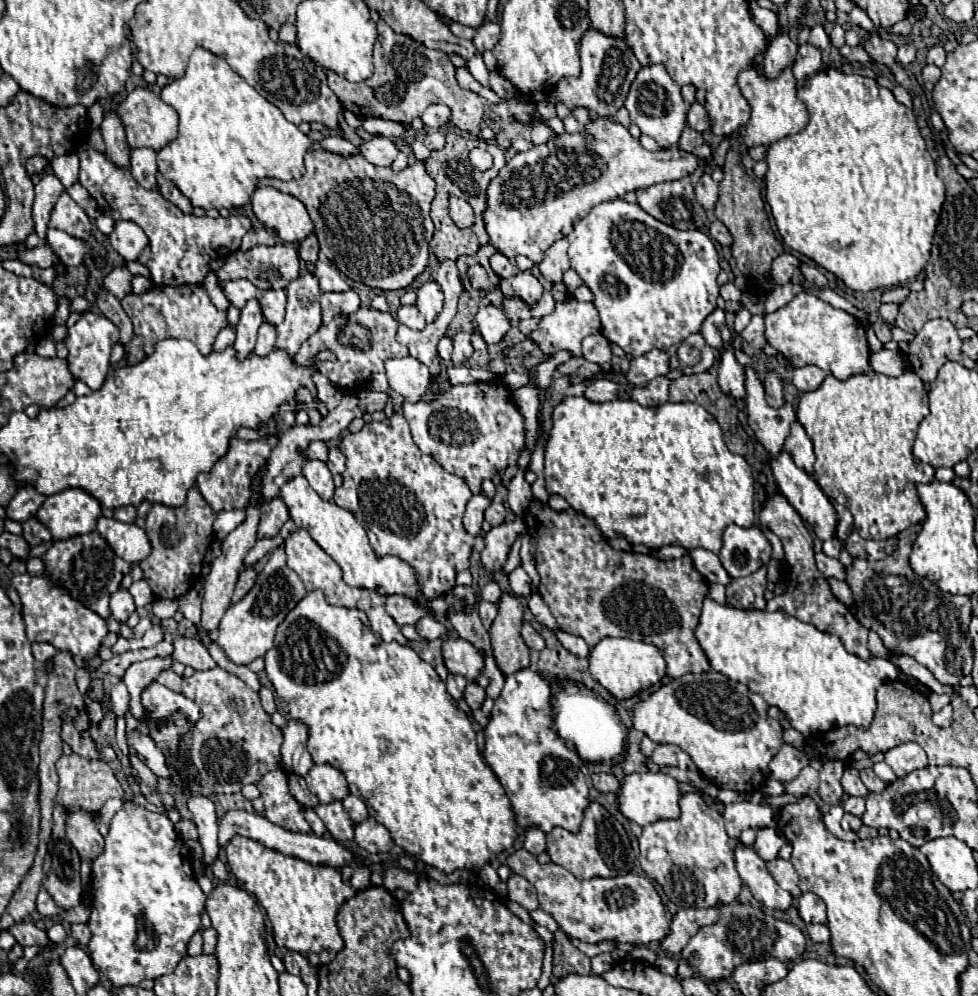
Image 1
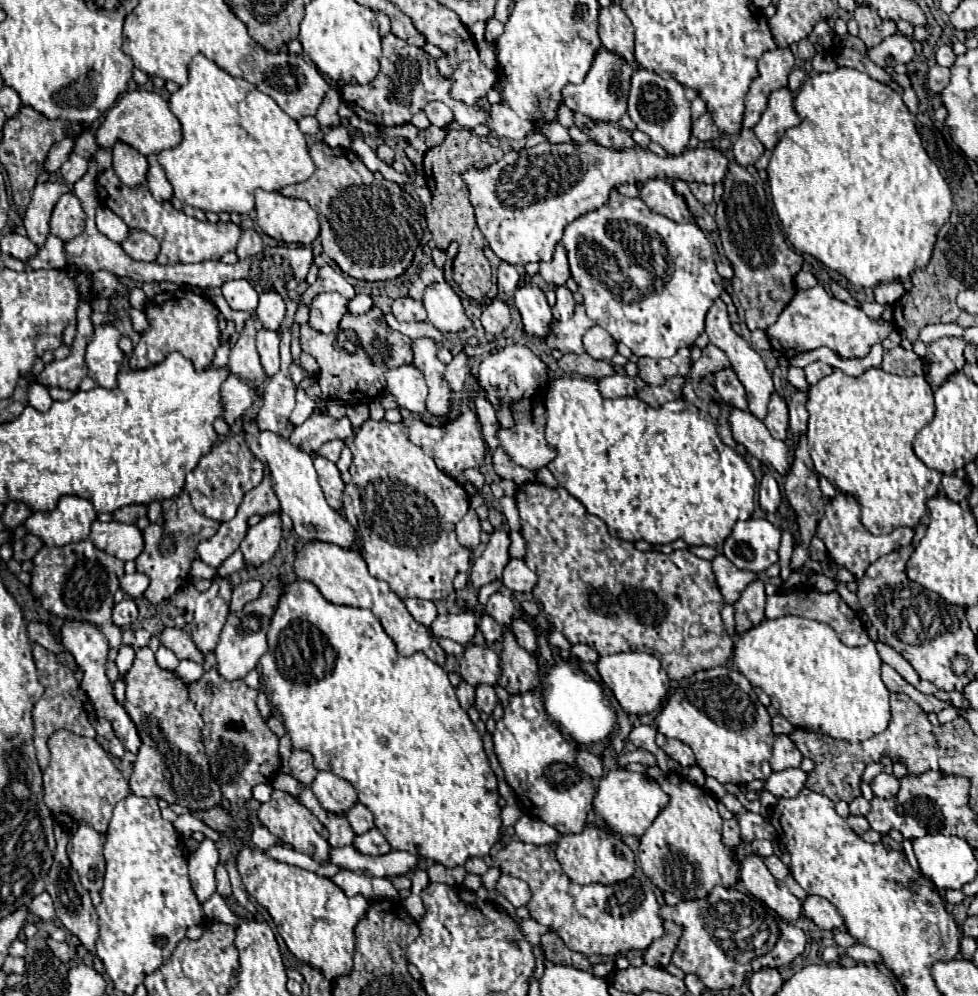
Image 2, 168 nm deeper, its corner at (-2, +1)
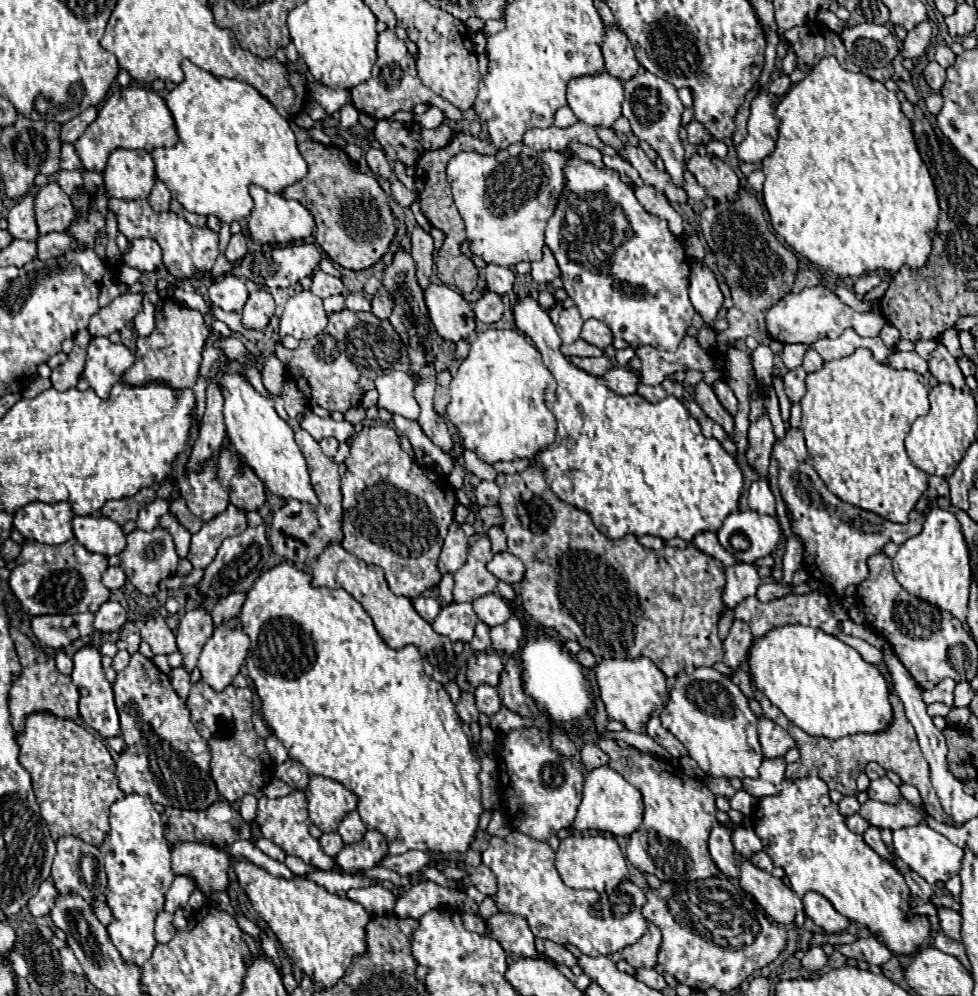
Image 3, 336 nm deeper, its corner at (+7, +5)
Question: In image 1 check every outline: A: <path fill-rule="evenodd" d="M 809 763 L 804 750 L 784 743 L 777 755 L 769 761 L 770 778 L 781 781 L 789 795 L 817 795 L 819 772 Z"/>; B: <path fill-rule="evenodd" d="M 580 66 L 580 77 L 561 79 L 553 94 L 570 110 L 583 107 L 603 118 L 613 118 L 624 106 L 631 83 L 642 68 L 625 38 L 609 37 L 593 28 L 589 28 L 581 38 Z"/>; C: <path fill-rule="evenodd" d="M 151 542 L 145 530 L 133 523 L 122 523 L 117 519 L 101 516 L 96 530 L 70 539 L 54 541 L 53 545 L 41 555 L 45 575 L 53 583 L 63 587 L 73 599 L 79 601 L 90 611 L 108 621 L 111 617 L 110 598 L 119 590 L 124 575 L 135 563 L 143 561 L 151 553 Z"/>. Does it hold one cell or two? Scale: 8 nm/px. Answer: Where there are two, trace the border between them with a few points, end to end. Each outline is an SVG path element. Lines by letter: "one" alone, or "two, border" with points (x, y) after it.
A: two, border (808, 766), (805, 766), (797, 775), (783, 783)
B: one
C: two, border (96, 529), (108, 546), (131, 565)

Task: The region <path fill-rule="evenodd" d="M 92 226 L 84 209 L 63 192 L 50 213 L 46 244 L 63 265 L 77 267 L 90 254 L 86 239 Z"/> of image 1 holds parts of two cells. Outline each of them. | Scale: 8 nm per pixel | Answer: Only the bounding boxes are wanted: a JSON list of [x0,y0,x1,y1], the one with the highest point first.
[[48,192,93,242],[46,228,90,267]]

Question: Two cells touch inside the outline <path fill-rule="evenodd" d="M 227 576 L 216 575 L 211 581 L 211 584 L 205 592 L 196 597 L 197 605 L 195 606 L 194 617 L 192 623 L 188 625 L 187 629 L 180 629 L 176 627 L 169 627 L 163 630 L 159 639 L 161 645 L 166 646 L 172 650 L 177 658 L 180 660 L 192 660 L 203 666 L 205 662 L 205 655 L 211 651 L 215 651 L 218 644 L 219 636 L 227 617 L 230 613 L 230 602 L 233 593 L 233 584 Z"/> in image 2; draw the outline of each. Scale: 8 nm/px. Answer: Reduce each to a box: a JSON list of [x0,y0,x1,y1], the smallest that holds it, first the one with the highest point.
[[188,575,233,655],[159,627,206,666]]

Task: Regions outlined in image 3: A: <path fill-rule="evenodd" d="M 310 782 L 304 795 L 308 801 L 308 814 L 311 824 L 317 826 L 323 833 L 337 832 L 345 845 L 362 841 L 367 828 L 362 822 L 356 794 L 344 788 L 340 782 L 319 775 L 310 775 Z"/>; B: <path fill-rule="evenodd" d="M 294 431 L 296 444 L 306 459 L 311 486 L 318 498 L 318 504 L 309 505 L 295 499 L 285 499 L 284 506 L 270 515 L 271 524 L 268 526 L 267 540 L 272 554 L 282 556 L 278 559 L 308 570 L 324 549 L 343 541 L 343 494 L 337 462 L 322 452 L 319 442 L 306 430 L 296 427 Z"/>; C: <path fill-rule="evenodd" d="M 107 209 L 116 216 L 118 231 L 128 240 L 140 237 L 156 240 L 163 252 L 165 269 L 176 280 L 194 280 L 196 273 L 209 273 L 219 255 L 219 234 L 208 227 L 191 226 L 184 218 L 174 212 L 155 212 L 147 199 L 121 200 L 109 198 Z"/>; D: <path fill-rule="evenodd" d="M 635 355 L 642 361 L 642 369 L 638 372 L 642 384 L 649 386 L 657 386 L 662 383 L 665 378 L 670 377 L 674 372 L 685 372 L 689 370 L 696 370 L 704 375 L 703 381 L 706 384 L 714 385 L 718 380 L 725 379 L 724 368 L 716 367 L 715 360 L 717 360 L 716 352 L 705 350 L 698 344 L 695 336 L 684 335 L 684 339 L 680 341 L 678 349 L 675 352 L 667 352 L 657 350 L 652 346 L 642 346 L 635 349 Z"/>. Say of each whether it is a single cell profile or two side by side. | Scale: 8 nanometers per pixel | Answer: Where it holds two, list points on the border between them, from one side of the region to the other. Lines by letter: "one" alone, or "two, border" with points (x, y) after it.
A: two, border (358, 810), (352, 810), (339, 823), (337, 831)
B: one
C: one
D: one

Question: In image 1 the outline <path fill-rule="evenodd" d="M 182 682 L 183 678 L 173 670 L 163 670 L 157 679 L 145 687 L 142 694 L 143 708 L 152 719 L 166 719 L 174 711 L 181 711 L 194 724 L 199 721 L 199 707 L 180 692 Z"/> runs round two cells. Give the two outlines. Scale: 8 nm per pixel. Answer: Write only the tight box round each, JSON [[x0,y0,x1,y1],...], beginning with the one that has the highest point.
[[154,670,183,693],[142,680,201,724]]

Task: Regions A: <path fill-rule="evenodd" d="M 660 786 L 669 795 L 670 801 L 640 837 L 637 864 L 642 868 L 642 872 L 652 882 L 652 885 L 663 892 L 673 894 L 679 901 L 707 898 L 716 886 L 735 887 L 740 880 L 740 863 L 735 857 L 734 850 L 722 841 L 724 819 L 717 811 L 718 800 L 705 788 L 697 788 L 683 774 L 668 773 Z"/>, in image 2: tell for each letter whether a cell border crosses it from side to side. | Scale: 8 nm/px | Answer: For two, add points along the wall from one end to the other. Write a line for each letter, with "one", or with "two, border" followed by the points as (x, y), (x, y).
A: one

